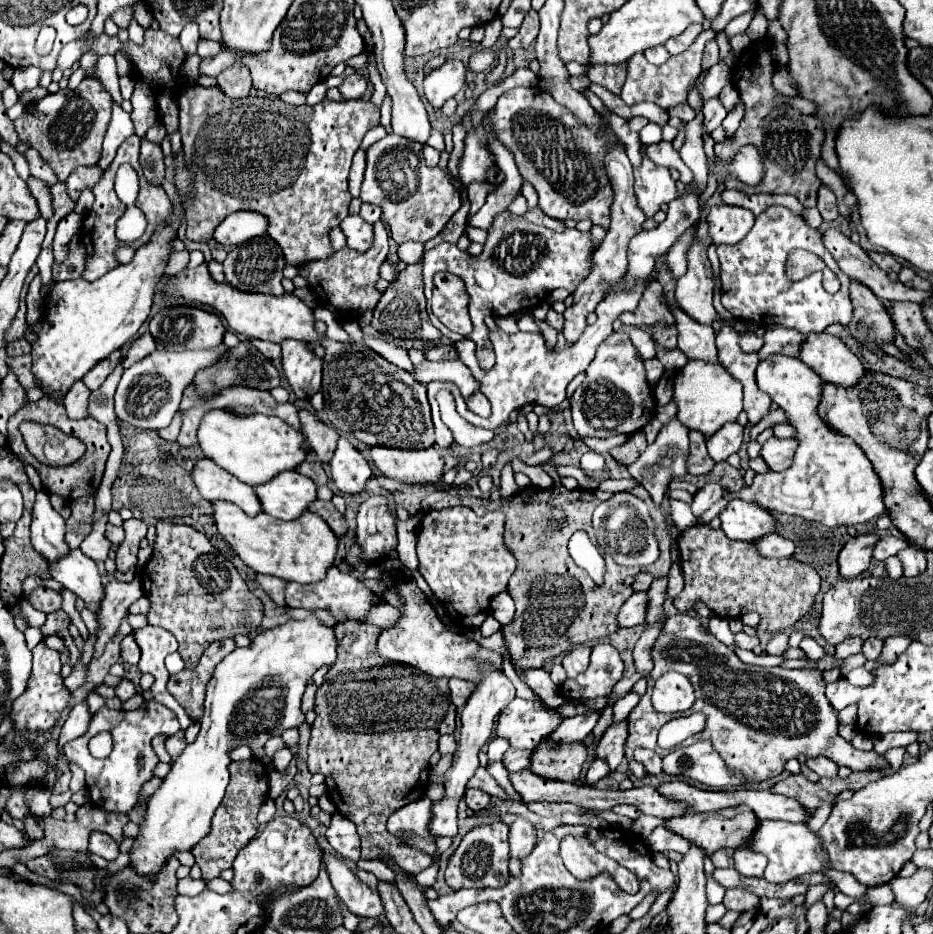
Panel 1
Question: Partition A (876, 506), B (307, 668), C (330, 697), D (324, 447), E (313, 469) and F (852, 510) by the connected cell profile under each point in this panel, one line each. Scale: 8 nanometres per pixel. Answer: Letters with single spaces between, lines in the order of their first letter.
A F
B
C
D
E

